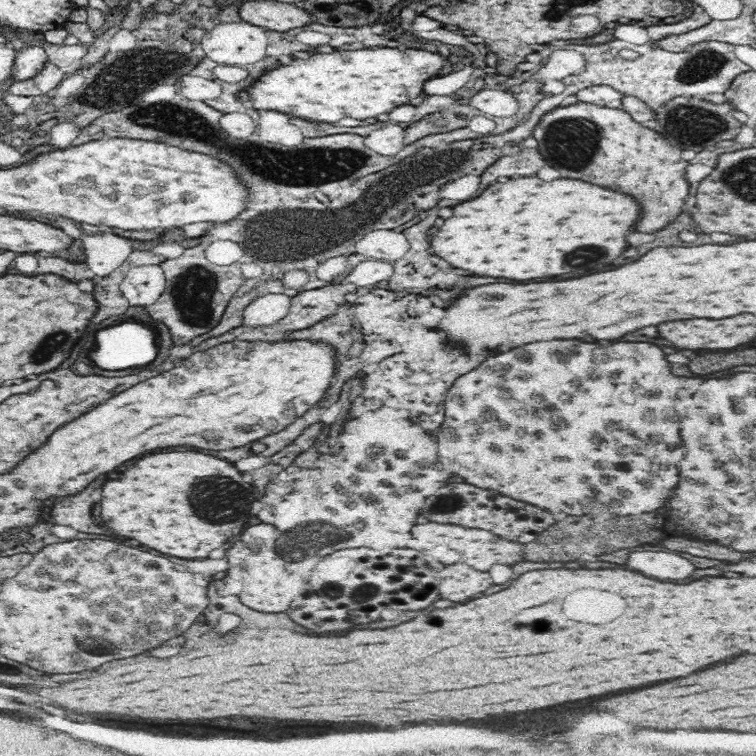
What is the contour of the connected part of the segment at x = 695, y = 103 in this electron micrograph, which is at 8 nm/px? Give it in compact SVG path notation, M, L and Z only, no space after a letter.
M677 96L654 109L656 132L680 150L688 148L694 152L704 149L712 151L718 145L733 143L739 134L742 123L734 117L734 111L734 106L729 102L714 104L706 98Z

